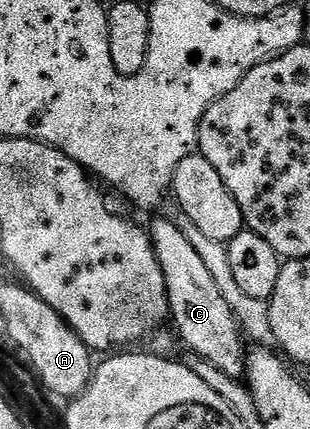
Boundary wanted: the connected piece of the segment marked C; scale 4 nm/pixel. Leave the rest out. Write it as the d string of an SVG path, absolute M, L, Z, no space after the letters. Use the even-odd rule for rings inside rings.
M158 220L149 225L150 241L154 247L156 258L160 262L160 270L164 272L166 293L170 303L169 319L174 320L174 328L178 336L187 344L193 355L216 366L221 373L236 381L243 379L246 370L247 349L242 349L243 333L238 327L232 306L224 299L224 294L213 280L208 266L196 254L196 246L184 238L177 223L171 220Z

